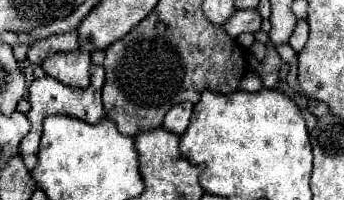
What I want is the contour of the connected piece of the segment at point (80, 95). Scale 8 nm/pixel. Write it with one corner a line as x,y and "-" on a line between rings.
41,77
41,79
35,79
29,87
29,103
31,103
31,109
27,113
27,119
31,123
31,133
21,141
21,155
27,155
27,153
37,153
39,149
39,141
41,141
41,133
43,133
43,119
47,115
69,115
69,117
75,117
75,119
81,119
81,121
87,121
87,123
99,123
101,119
105,119
105,109
103,109
103,103
101,103
101,91
99,89
93,89
93,87
85,87
85,89
73,89
73,87
67,87
63,83
57,83
53,77

